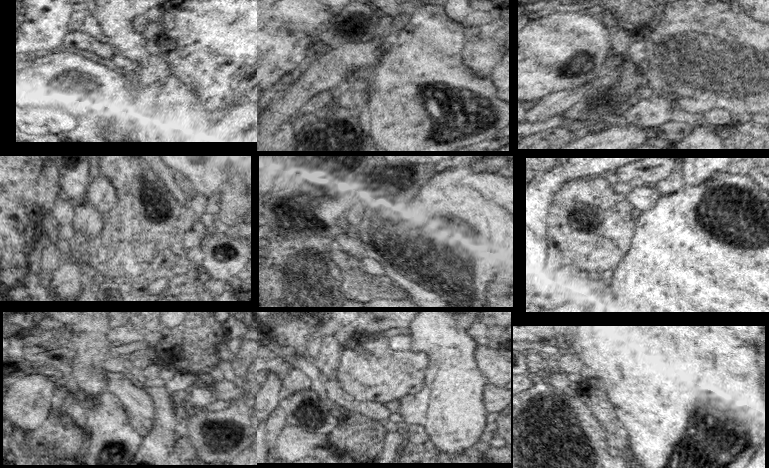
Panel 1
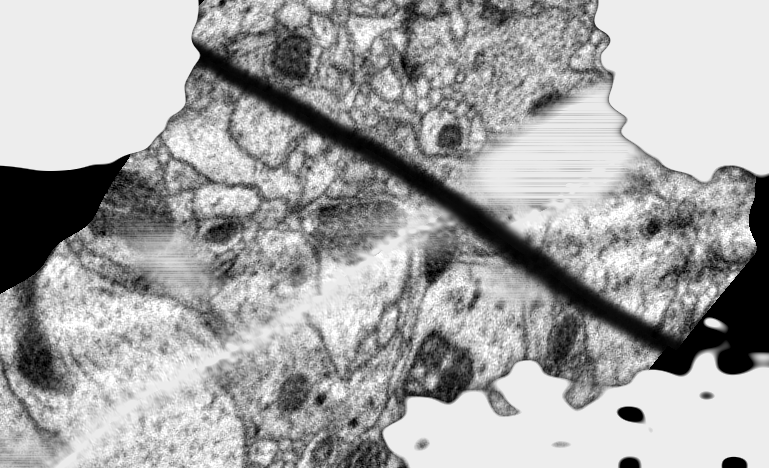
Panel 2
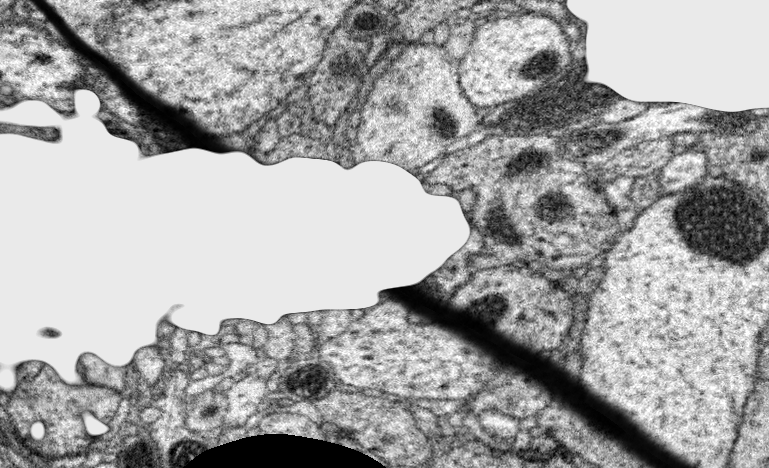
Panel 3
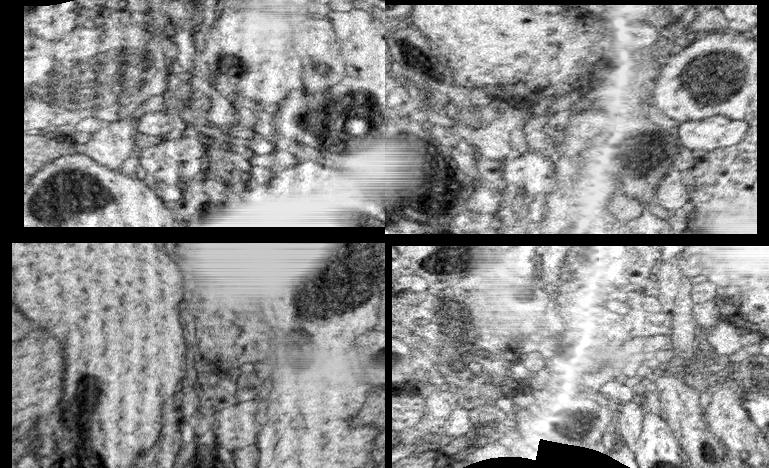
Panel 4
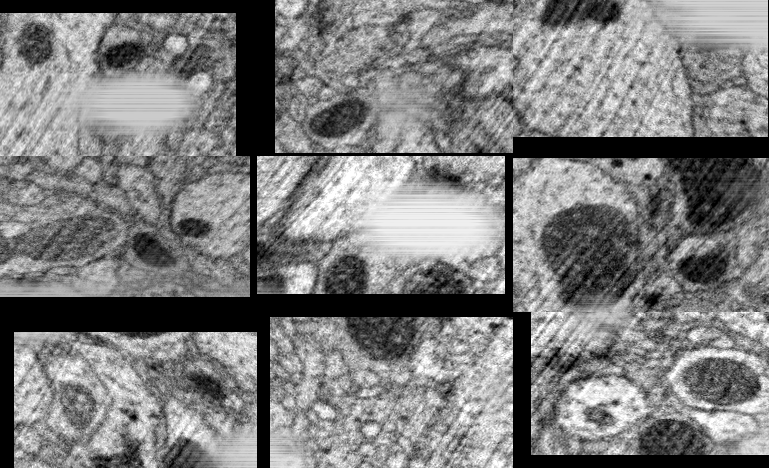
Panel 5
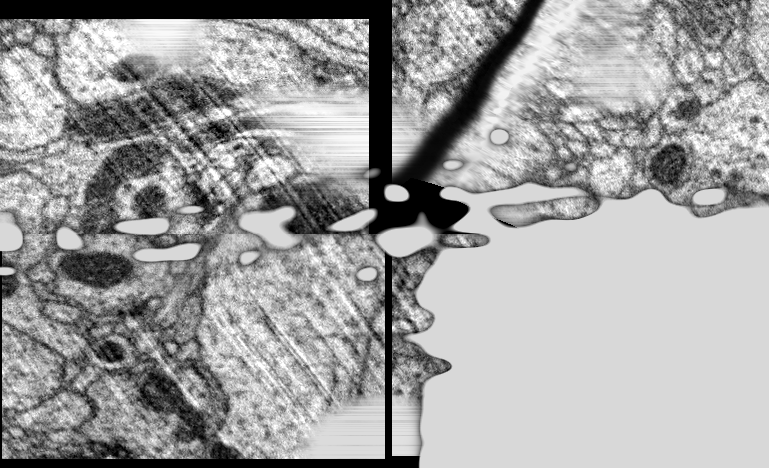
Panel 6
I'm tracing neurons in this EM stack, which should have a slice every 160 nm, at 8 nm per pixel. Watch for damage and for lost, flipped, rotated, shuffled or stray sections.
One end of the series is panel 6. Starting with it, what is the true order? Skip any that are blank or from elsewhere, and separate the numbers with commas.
6, 3, 2, 1, 4, 5

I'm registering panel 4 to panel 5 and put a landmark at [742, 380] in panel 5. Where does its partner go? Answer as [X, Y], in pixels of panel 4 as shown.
[731, 79]

